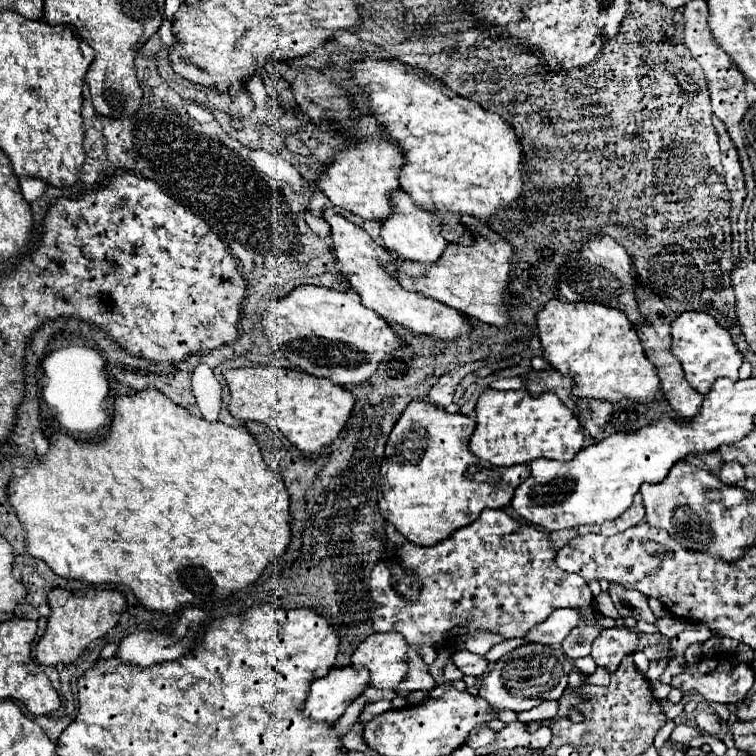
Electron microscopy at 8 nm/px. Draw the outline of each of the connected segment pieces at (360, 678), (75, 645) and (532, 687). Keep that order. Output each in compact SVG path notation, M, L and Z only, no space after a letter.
M333 667L325 677L313 681L305 703L305 715L315 721L337 721L369 683L367 669Z
M53 589L49 593L49 607L51 617L41 641L37 643L35 655L41 665L67 665L73 663L91 641L103 637L117 625L125 607L125 595L117 589L87 589L83 595L65 589Z
M525 643L493 663L491 671L485 675L479 687L479 697L487 699L495 709L529 711L547 699L559 699L567 689L567 677L573 669L573 661L563 653L561 647Z

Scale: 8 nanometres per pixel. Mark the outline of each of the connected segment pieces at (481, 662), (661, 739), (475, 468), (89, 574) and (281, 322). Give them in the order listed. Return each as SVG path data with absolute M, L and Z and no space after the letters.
M463 649L455 651L455 653L451 655L451 661L453 661L453 665L455 665L463 675L473 675L473 677L483 675L485 669L487 669L487 665L489 665L483 655L475 655L475 653L463 651Z
M667 721L665 725L663 725L663 729L657 733L657 737L655 737L655 747L657 749L661 749L665 743L669 743L669 737L671 737L671 731L675 729L675 721Z
M411 401L399 421L395 423L381 465L381 515L411 543L431 547L447 539L455 529L471 525L483 509L503 509L511 503L515 489L531 475L529 465L495 467L469 451L469 437L475 429L475 421L461 413L447 413L433 403Z
M143 389L131 395L119 395L113 403L113 421L109 433L99 441L75 441L71 435L55 431L49 437L49 451L43 457L35 457L27 463L23 475L13 477L7 485L9 505L13 507L19 523L25 531L25 551L41 561L45 561L57 575L79 579L85 583L101 585L115 583L127 585L135 597L147 609L157 609L165 613L177 613L185 605L201 605L205 599L225 599L231 593L251 585L257 577L269 567L269 563L283 555L289 539L289 493L279 475L275 475L261 457L261 451L255 439L247 433L245 427L229 427L219 421L209 423L201 417L191 415L187 409L173 403L157 389Z
M299 285L281 299L271 299L269 307L261 315L263 333L271 349L279 353L293 365L315 377L331 379L337 385L367 381L385 355L403 349L397 333L375 315L371 309L363 307L355 293L339 293L335 289Z

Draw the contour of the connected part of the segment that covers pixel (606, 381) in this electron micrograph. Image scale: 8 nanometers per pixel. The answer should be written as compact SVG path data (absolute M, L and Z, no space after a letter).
M551 299L537 313L537 331L543 359L563 375L573 379L573 395L587 399L641 399L649 403L659 391L655 365L645 357L637 331L631 321L599 303L569 303Z

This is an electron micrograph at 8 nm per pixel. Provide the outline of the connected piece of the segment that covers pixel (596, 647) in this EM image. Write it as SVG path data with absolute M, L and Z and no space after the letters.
M627 627L603 629L593 641L591 657L599 667L607 669L609 673L615 673L623 657L637 651L637 645L639 645L639 637L633 629Z

